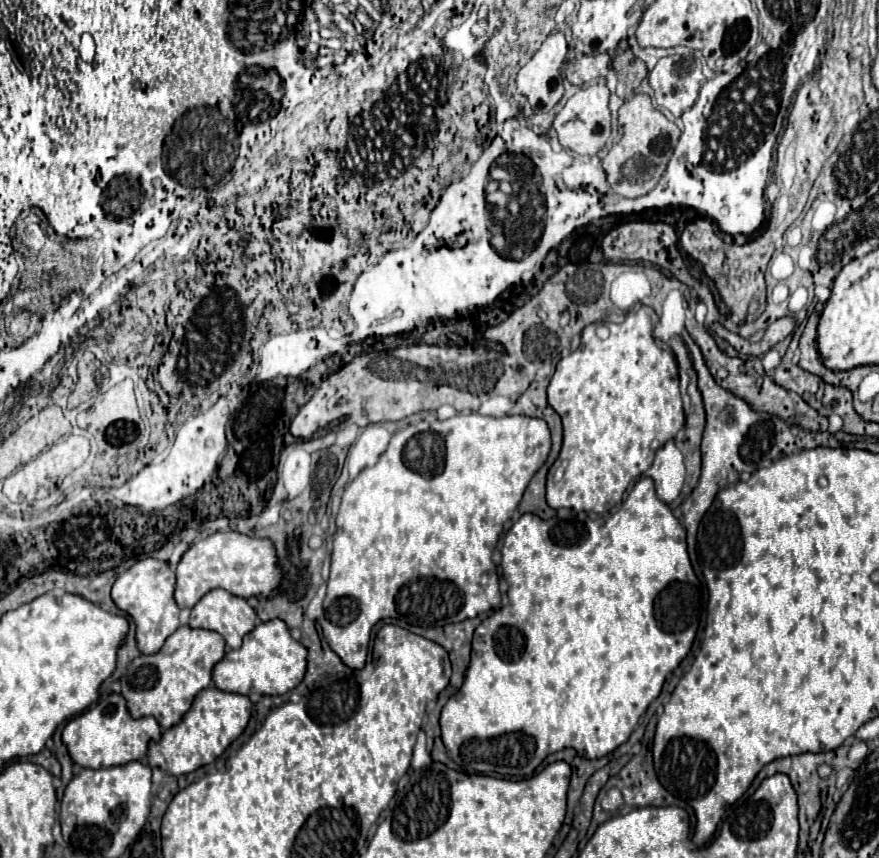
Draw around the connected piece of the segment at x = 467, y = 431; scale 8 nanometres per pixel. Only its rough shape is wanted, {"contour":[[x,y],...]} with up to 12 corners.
{"contour":[[529,416],[397,430],[335,516],[323,628],[501,606],[491,554],[551,450]]}

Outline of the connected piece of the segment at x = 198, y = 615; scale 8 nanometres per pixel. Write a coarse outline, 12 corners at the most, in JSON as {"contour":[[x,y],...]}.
{"contour":[[211,590],[189,626],[219,632],[229,648],[257,624],[245,598]]}

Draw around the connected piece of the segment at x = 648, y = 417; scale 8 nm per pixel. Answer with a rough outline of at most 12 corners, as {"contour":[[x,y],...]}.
{"contour":[[653,310],[595,324],[549,382],[547,504],[603,514],[683,428]]}

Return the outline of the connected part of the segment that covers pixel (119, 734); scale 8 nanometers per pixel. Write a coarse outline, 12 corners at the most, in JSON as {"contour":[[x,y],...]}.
{"contour":[[121,694],[95,702],[63,730],[83,768],[147,756],[161,728],[131,718]]}

